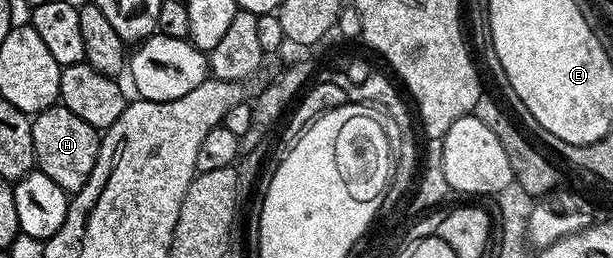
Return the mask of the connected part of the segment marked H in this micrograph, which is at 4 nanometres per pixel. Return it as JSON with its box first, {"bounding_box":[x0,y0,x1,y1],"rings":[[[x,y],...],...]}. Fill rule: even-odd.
{"bounding_box":[32,105,101,193],"rings":[[[54,105],[45,111],[38,111],[32,116],[33,152],[37,158],[36,170],[47,173],[59,189],[66,193],[75,193],[87,185],[87,177],[91,177],[91,169],[95,169],[95,161],[99,157],[101,135],[98,128],[87,125],[83,117],[75,117],[71,109],[63,105]]]}

